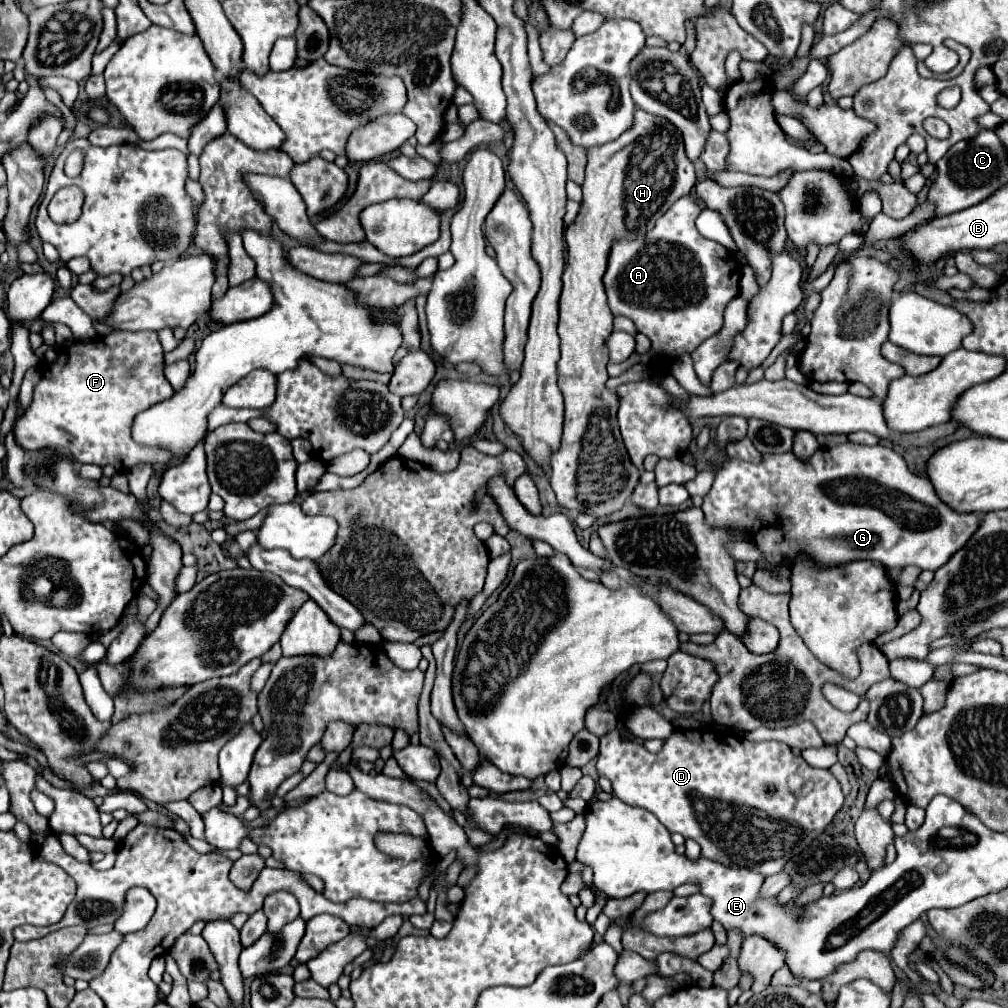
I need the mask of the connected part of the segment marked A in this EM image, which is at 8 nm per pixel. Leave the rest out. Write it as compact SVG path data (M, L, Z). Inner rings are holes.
M688 195L678 199L650 229L644 237L634 241L620 239L614 241L608 253L608 269L604 273L604 287L608 295L608 307L614 315L624 315L634 321L636 329L652 341L652 351L664 357L678 357L682 353L692 353L704 339L712 337L722 327L722 315L732 297L738 295L738 283L742 277L742 267L734 255L720 243L704 239L694 219L702 209Z

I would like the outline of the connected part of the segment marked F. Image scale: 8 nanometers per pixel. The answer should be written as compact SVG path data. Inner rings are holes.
M110 333L96 337L90 343L74 343L70 347L60 349L56 361L52 365L42 367L42 379L34 387L30 407L16 419L14 425L14 439L24 449L42 449L54 447L64 449L74 455L78 463L98 463L98 465L114 465L120 473L128 471L132 465L146 461L146 463L162 463L162 465L178 465L182 459L172 459L162 449L144 449L132 441L130 425L142 409L172 397L174 389L168 385L164 377L162 365L162 347L156 333Z

